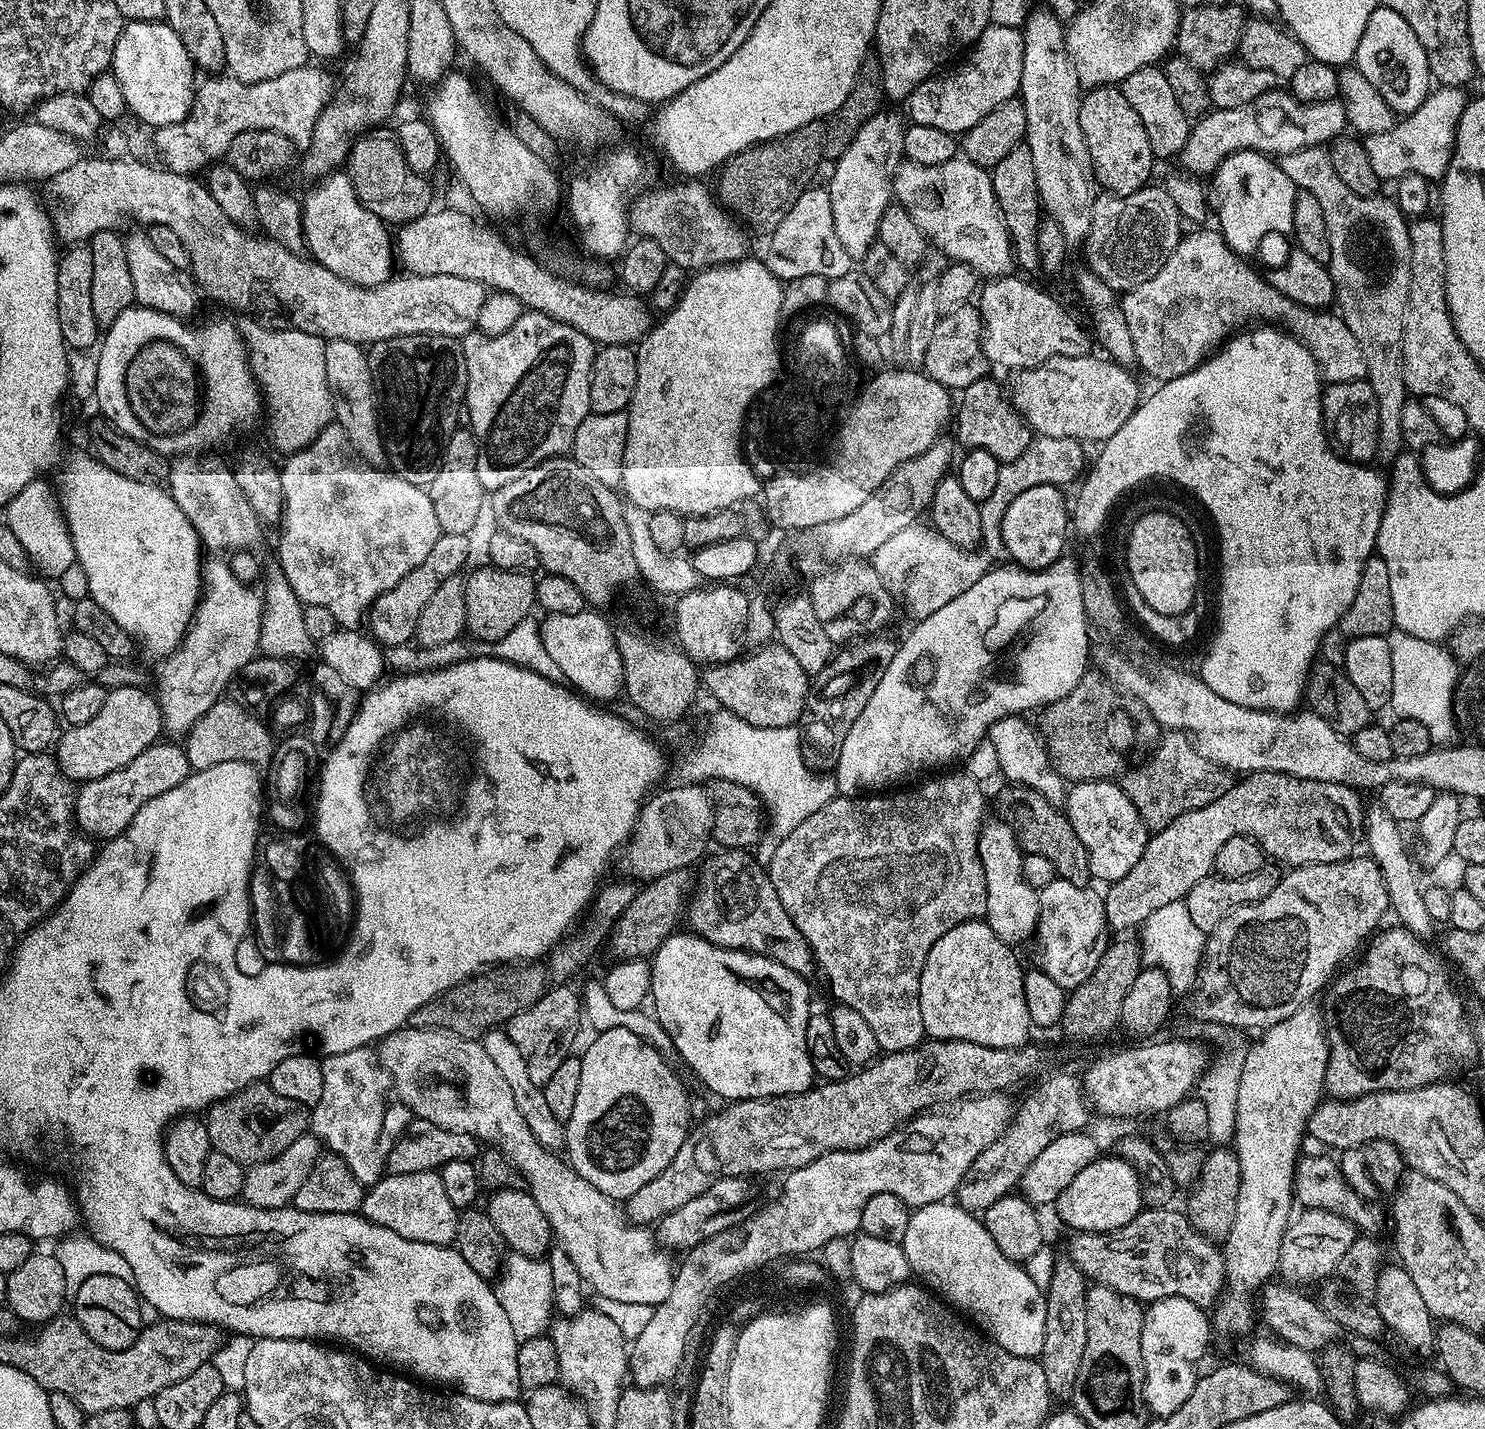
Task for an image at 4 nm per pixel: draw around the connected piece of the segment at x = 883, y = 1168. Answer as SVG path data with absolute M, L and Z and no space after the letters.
M990 1092L986 1096L970 1096L967 1097L959 1103L957 1103L955 1106L949 1107L952 1108L949 1110L949 1112L936 1112L940 1110L929 1110L926 1112L921 1112L920 1115L915 1116L912 1120L909 1120L907 1124L903 1125L902 1130L897 1130L895 1132L890 1133L886 1138L882 1138L878 1142L874 1142L870 1146L866 1146L865 1148L859 1148L858 1150L838 1150L837 1152L831 1152L830 1154L822 1154L822 1158L814 1158L814 1162L810 1162L806 1166L802 1166L801 1168L795 1168L792 1172L787 1173L786 1179L788 1180L784 1184L784 1189L781 1190L780 1192L780 1197L777 1198L776 1201L773 1202L773 1204L768 1204L765 1203L763 1207L757 1211L755 1216L752 1216L749 1218L749 1220L745 1220L743 1224L739 1225L735 1230L731 1232L723 1232L722 1234L718 1234L714 1238L710 1238L706 1242L702 1242L698 1246L694 1246L693 1248L687 1249L686 1256L688 1256L688 1261L685 1262L684 1265L681 1266L679 1265L678 1271L675 1273L673 1282L672 1282L672 1289L670 1290L670 1294L666 1294L666 1302L662 1302L661 1304L655 1305L652 1309L652 1313L650 1314L650 1323L648 1323L647 1326L645 1326L642 1330L642 1334L638 1334L634 1339L631 1341L630 1344L630 1355L628 1358L628 1371L630 1373L630 1380L633 1385L637 1388L658 1388L664 1385L667 1385L667 1380L672 1380L676 1376L676 1371L679 1370L680 1367L683 1366L684 1364L684 1351L687 1350L688 1348L688 1339L691 1338L692 1336L692 1331L695 1330L696 1328L696 1323L699 1322L700 1320L700 1315L703 1314L704 1312L704 1307L707 1306L708 1304L708 1299L711 1298L712 1295L715 1294L716 1291L719 1290L720 1287L723 1286L723 1284L728 1284L731 1282L732 1279L735 1278L736 1275L739 1274L739 1272L752 1272L755 1270L756 1267L759 1266L759 1264L764 1264L767 1262L768 1259L774 1260L773 1262L779 1261L781 1258L804 1258L807 1257L809 1254L814 1254L810 1252L816 1252L819 1253L821 1249L823 1249L823 1246L826 1242L830 1242L830 1238L838 1238L839 1236L847 1236L849 1238L855 1237L857 1233L860 1232L860 1223L862 1222L862 1209L866 1207L866 1202L870 1202L870 1198L874 1198L874 1194L898 1194L898 1198L902 1198L902 1202L906 1202L908 1204L909 1209L915 1210L917 1208L921 1208L922 1206L926 1206L927 1204L939 1204L941 1202L947 1201L949 1197L955 1193L955 1190L957 1186L962 1182L962 1178L966 1174L966 1170L970 1170L970 1166L974 1166L974 1158L978 1158L978 1154L982 1154L982 1150L986 1150L986 1146L990 1146L990 1142L994 1142L998 1137L1003 1134L1004 1129L1008 1127L1009 1124L1012 1123L1014 1119L1014 1100L1012 1104L1011 1100L1011 1095L1005 1094L1003 1092Z

